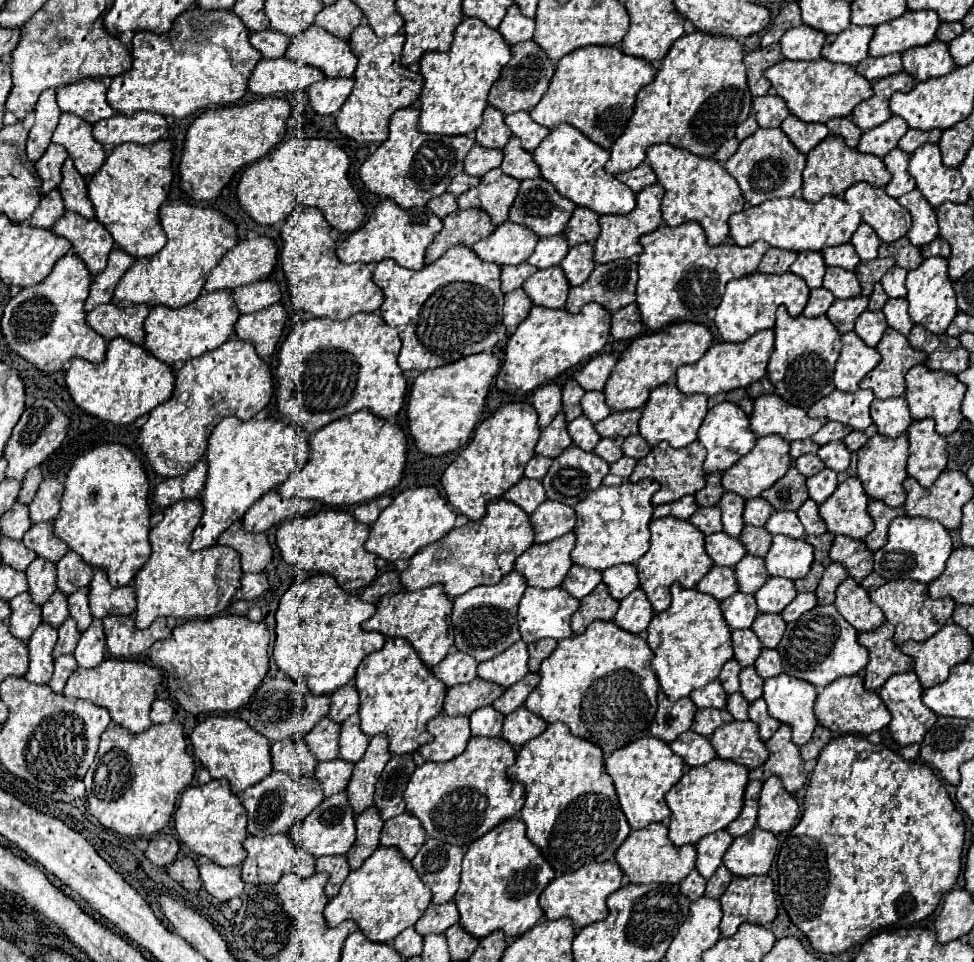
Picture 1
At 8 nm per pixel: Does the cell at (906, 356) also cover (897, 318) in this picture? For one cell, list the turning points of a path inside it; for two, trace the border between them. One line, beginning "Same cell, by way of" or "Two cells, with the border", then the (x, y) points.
Two cells, with the border (889, 326), (892, 329), (895, 329), (896, 331), (902, 333), (902, 335), (907, 336)

